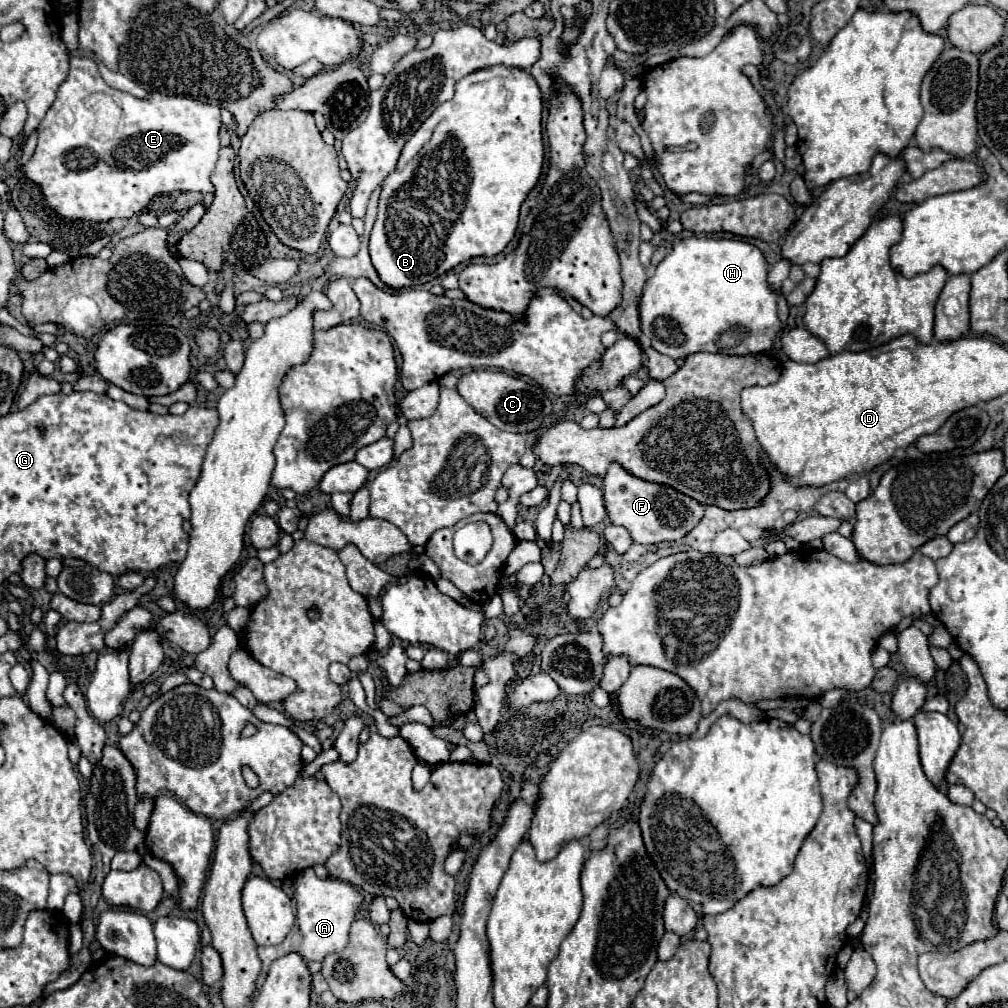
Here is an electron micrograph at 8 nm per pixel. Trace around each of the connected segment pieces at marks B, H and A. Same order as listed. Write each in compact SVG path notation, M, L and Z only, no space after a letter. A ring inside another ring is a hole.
M495 65L495 67L487 67L487 69L477 69L473 73L469 73L467 77L463 77L457 85L455 85L455 97L447 103L443 103L429 119L441 119L437 123L437 127L431 133L431 139L423 145L423 149L405 165L399 165L399 169L395 173L391 173L381 187L381 197L379 197L379 215L377 221L373 225L371 231L371 239L369 239L369 255L371 255L371 263L379 275L379 279L391 287L391 289L403 289L403 287L415 287L415 285L423 285L429 283L441 275L445 275L449 269L457 267L459 263L465 263L473 257L495 257L499 253L505 251L505 247L509 245L509 241L515 237L517 231L517 223L519 223L519 207L521 203L527 199L529 191L537 185L541 171L543 171L543 135L541 135L541 115L543 115L543 101L541 101L541 89L535 83L535 79L519 67L505 67L505 65ZM425 199L439 199L443 203L443 209L429 209L423 205Z
M689 237L673 245L673 249L657 265L653 277L643 289L643 297L639 303L639 319L643 335L653 339L653 349L663 355L669 355L671 359L687 359L697 351L723 355L757 355L773 347L773 339L781 329L781 321L777 317L777 293L769 291L767 261L763 253L755 245L745 241L715 241L709 237Z
M305 869L295 879L295 901L297 901L299 931L303 935L297 953L305 961L321 961L329 953L343 951L349 941L349 927L355 919L357 907L363 901L357 887L337 879L319 879L313 875L311 869Z

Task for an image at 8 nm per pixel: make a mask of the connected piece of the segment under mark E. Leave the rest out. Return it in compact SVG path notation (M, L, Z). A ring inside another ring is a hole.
M73 57L71 59L71 71L67 81L59 87L57 91L57 99L51 105L51 109L47 111L45 119L41 121L39 129L37 129L37 149L33 153L33 157L29 159L29 163L23 165L23 175L33 181L35 185L39 185L43 197L45 197L45 207L51 209L51 213L59 215L61 219L67 221L91 221L91 223L107 223L115 217L133 217L135 213L141 213L149 201L155 195L161 193L171 193L171 191L199 191L199 193L213 193L211 187L211 171L217 163L217 155L219 155L219 127L221 127L221 115L219 115L219 107L215 105L205 105L187 97L165 97L159 93L151 93L149 99L135 99L123 91L115 91L113 87L109 87L103 77L97 71L97 63L89 57Z

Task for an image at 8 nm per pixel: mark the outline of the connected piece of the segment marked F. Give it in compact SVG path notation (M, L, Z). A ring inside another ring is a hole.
M611 463L605 477L603 477L603 501L605 511L613 525L621 525L629 531L631 539L639 545L653 545L661 541L679 541L685 537L703 517L703 505L677 489L673 493L667 491L667 485L649 483L631 475L619 463ZM671 513L671 515L669 515ZM675 517L675 525L673 519Z

